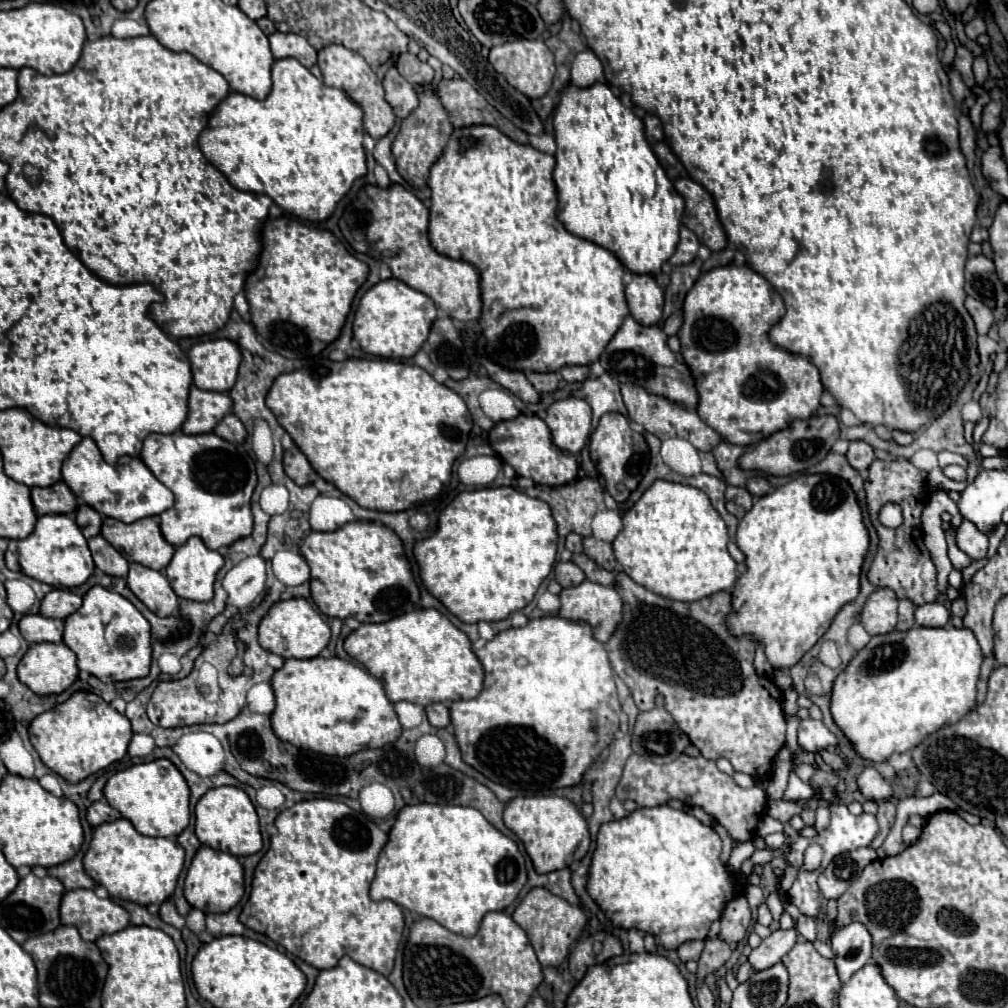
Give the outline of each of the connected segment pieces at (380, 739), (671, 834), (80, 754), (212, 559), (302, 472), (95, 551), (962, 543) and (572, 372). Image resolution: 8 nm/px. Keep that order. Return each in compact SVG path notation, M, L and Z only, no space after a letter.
M312 657L312 659L286 659L282 669L272 675L270 681L276 695L276 709L270 717L272 731L278 739L298 745L300 749L308 749L322 755L348 757L362 749L376 749L386 743L392 743L400 737L402 725L396 717L396 711L390 699L384 693L382 683L372 677L364 667L344 661L340 657Z
M660 805L660 807L652 807L652 809L644 809L644 807L638 807L634 809L630 815L626 815L624 819L614 819L614 821L608 821L600 827L600 833L598 833L598 839L596 839L596 851L592 855L592 863L590 863L590 871L588 871L588 883L586 883L586 891L588 895L596 901L596 905L604 911L604 915L616 925L616 927L622 927L622 929L638 929L638 931L644 931L644 933L652 933L662 947L666 949L678 949L682 943L686 941L692 941L692 939L706 939L708 935L708 929L712 925L714 919L718 919L722 915L722 909L724 909L724 901L726 899L734 899L738 895L742 895L742 887L732 879L732 875L722 867L720 863L720 851L722 851L722 841L718 837L718 833L708 827L708 825L702 825L696 817L688 815L686 811L676 811L668 805Z
M76 691L64 703L38 715L28 727L30 741L42 763L68 783L78 783L88 775L120 761L132 739L130 721L96 693Z
M190 537L186 545L174 551L164 575L178 597L210 601L214 597L214 579L222 565L224 557L218 551L208 549L200 537Z
M298 447L286 449L282 463L284 463L284 473L286 473L294 483L298 483L298 485L308 485L308 483L312 483L312 481L318 477L316 471L310 467L306 455L300 453Z
M102 535L88 539L88 547L90 547L94 563L100 571L104 571L106 575L112 575L112 577L128 575L128 561Z
M962 521L956 533L956 543L972 561L986 557L988 553L988 535L978 531L976 525L972 525L970 521Z
M566 365L560 369L560 375L564 381L574 383L574 381L586 381L592 377L590 367L578 367L578 365Z

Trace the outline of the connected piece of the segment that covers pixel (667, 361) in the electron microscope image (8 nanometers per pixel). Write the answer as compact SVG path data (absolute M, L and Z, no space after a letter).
M628 315L624 319L624 323L620 325L618 333L606 345L606 349L598 361L608 371L608 375L618 379L620 383L640 385L640 387L648 389L650 393L664 395L664 397L668 397L680 405L686 405L688 409L694 409L698 403L698 397L696 397L692 383L688 381L690 371L684 363L680 363L676 359L676 355L670 351L670 347L666 343L666 339L668 339L666 333L658 325L642 327L638 321L634 321Z

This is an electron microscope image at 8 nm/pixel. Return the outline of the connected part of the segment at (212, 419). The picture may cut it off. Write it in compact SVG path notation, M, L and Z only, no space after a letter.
M190 387L188 397L188 415L182 423L182 433L210 433L222 421L226 413L232 409L232 399L226 393L202 391L198 387Z

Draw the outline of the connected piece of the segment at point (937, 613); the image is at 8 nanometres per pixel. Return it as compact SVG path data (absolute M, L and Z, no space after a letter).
M928 603L916 607L914 619L918 627L944 627L950 621L950 611L940 603Z

